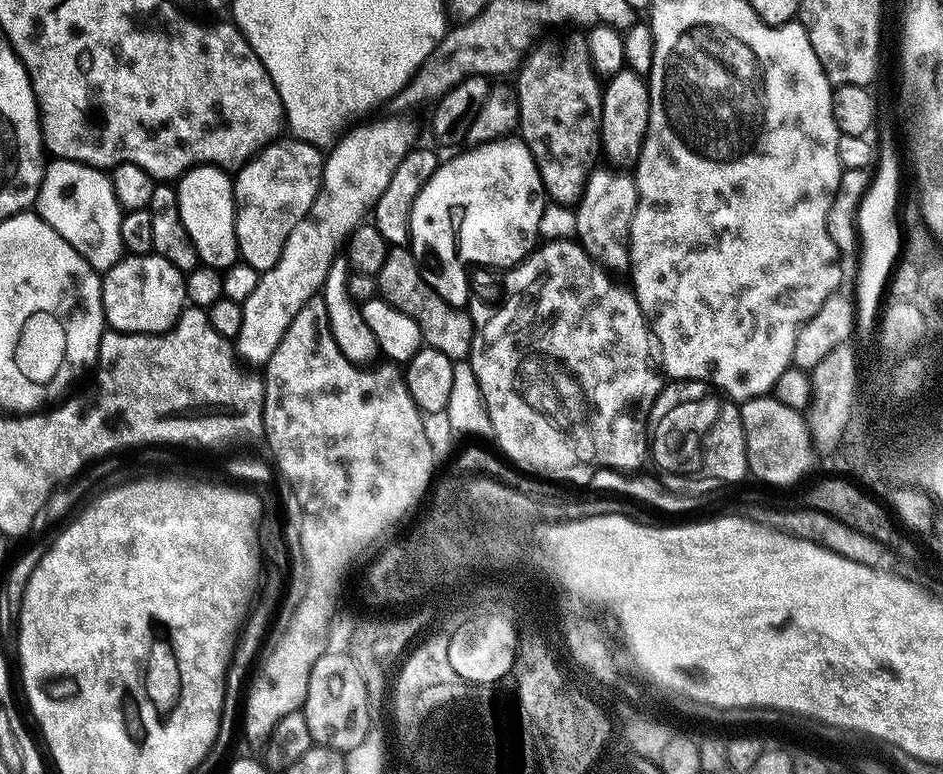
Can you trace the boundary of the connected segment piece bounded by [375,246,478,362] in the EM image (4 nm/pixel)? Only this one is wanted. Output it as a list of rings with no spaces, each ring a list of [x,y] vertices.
[[[408,246],[389,247],[386,262],[382,262],[382,270],[377,272],[376,290],[379,299],[386,301],[394,310],[402,310],[406,318],[414,318],[418,330],[422,330],[422,338],[427,347],[442,350],[446,358],[452,361],[467,361],[472,354],[472,339],[478,335],[477,325],[472,325],[472,316],[464,308],[455,308],[426,278],[422,278],[420,267],[412,257],[412,249]]]

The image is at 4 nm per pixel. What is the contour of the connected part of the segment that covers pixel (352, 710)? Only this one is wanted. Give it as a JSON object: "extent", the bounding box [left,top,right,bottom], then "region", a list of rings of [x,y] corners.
{"extent":[302,650,374,754],"region":[[[329,650],[314,662],[302,711],[317,745],[347,754],[368,737],[374,723],[374,717],[368,711],[368,691],[355,659],[347,651]]]}

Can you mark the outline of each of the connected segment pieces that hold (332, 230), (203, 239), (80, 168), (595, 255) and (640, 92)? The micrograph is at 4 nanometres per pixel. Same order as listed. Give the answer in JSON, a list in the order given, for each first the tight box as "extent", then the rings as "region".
[{"extent":[234,114,417,366],"region":[[[400,114],[392,115],[396,116],[376,120],[373,124],[357,123],[331,145],[332,153],[329,151],[324,161],[322,198],[317,198],[306,218],[290,230],[282,258],[278,258],[273,268],[261,272],[254,294],[244,300],[246,311],[242,330],[234,341],[241,359],[260,366],[267,365],[298,310],[302,310],[302,306],[323,289],[326,274],[341,255],[348,237],[367,217],[364,215],[367,212],[369,215],[382,190],[386,190],[390,178],[394,178],[394,170],[398,170],[398,162],[402,162],[417,143],[415,126],[403,120]]]},{"extent":[175,164,240,268],"region":[[[202,164],[179,177],[175,185],[178,210],[182,214],[182,226],[194,242],[200,264],[206,268],[229,268],[237,263],[240,251],[236,241],[236,198],[234,180],[225,169],[214,164]]]},{"extent":[35,159,125,274],"region":[[[53,159],[45,167],[44,177],[40,183],[40,193],[36,195],[35,211],[96,272],[101,274],[110,271],[125,255],[120,233],[122,209],[112,189],[112,181],[101,169],[91,168],[89,164],[79,164],[73,160]]]},{"extent":[574,166,636,273],"region":[[[608,166],[597,167],[590,174],[584,197],[579,204],[575,205],[574,211],[576,214],[575,239],[586,250],[586,254],[590,254],[593,262],[609,273],[627,273],[630,268],[628,235],[636,213],[635,179]]]},{"extent":[600,70,650,169],"region":[[[621,70],[607,77],[602,88],[602,122],[600,123],[600,146],[602,156],[613,169],[635,169],[640,160],[644,136],[650,122],[650,94],[648,82],[636,72]]]}]

